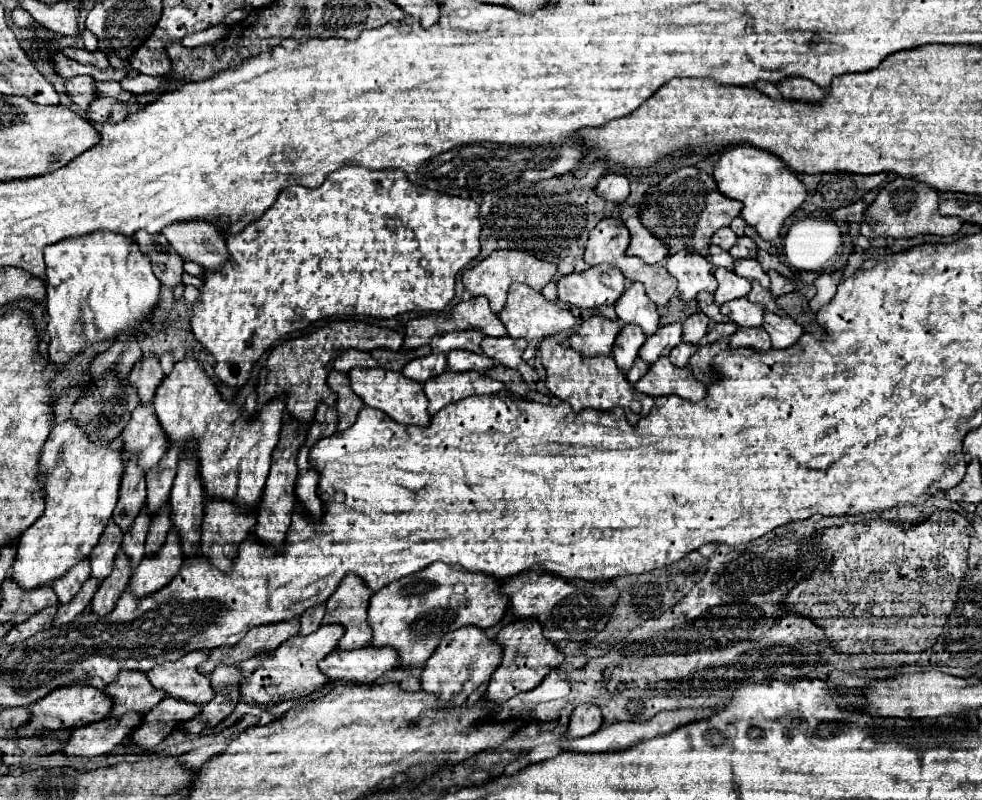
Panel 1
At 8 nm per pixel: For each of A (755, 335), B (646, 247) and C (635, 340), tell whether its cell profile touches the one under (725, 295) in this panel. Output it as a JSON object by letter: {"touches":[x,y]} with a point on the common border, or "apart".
{"A":"apart","B":"apart","C":"apart"}

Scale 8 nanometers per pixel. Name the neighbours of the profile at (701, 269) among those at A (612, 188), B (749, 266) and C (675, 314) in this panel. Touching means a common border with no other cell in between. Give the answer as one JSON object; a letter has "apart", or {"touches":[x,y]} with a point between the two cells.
{"A":"apart","B":"apart","C":{"touches":[682,298]}}

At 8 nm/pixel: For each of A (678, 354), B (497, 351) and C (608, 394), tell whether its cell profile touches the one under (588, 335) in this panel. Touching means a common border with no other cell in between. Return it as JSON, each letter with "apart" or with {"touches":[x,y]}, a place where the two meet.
{"A":"apart","B":"apart","C":{"touches":[587,356]}}

